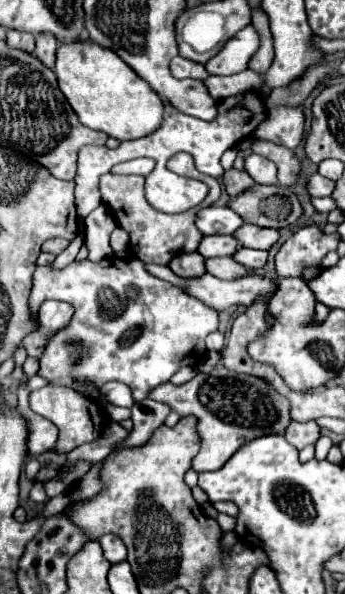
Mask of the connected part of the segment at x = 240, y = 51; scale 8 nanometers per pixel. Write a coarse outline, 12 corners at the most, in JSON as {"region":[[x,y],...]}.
{"region":[[249,24],[205,64],[209,74],[239,74],[259,48]]}

